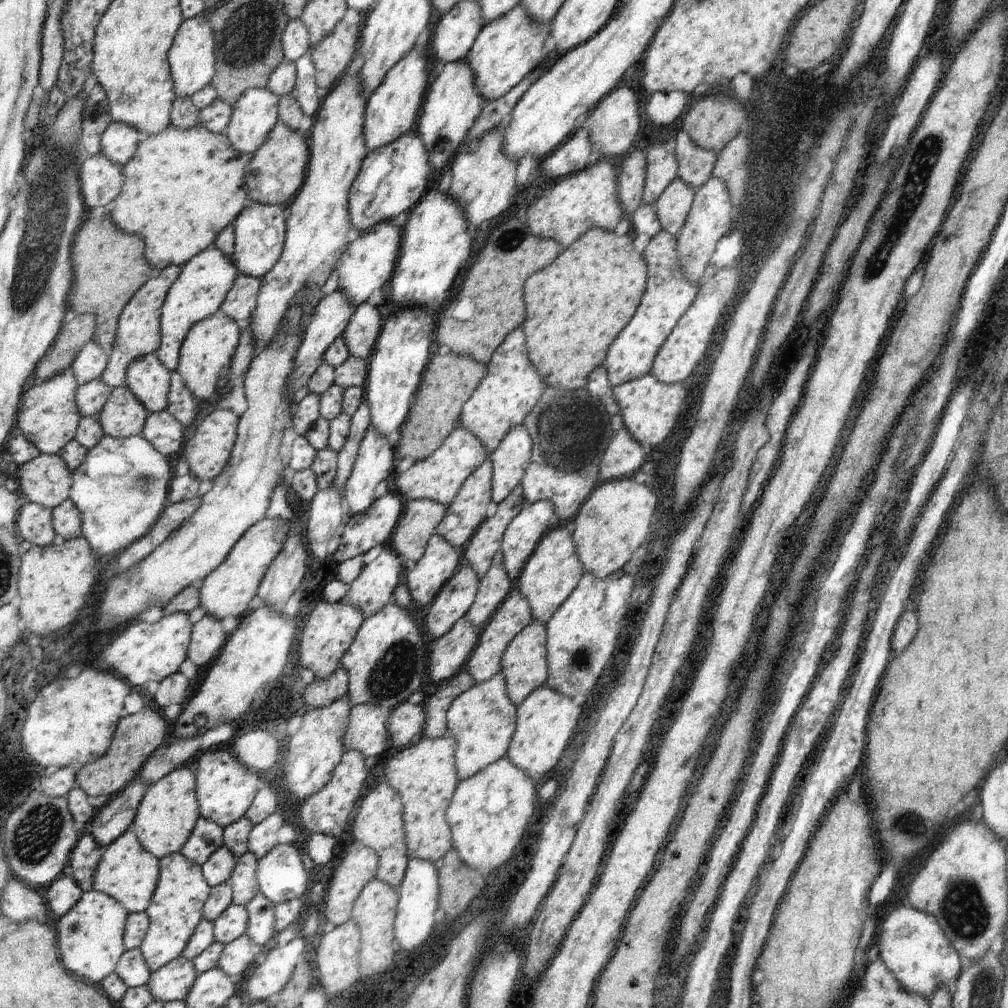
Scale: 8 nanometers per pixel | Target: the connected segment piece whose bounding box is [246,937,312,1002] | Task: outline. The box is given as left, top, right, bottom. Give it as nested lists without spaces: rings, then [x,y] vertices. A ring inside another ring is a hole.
[[[295,937],[285,946],[271,948],[265,954],[264,962],[256,967],[247,980],[246,994],[250,1002],[262,1001],[272,994],[278,994],[291,980],[297,966],[312,956],[305,939]]]

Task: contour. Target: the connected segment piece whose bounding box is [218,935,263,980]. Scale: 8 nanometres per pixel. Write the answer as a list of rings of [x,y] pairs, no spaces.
[[[243,935],[225,947],[218,966],[237,980],[249,970],[249,966],[255,964],[259,952],[263,952],[263,947],[249,935]]]

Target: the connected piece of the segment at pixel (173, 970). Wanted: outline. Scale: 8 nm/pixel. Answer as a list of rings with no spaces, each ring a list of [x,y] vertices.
[[[181,956],[152,973],[146,987],[157,1001],[185,1001],[198,976],[194,961]]]

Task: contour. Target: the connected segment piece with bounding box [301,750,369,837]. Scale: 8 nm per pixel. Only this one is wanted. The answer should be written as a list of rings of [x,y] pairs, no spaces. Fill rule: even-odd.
[[[347,750],[343,755],[342,762],[335,769],[334,778],[331,782],[319,791],[317,794],[310,796],[301,808],[301,824],[305,830],[313,833],[325,833],[331,836],[341,836],[345,830],[345,824],[349,822],[353,810],[357,810],[357,802],[360,802],[361,794],[363,794],[363,786],[369,778],[369,770],[365,764],[365,756],[362,752]]]

